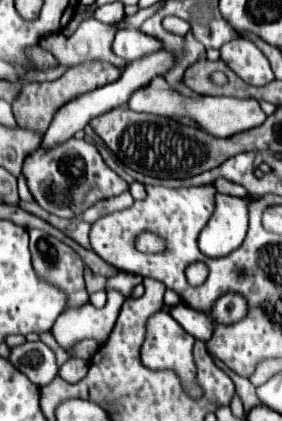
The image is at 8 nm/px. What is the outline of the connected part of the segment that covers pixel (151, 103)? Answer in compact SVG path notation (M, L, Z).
M156 79L150 85L138 89L132 97L128 107L132 111L144 111L152 115L166 115L166 117L188 117L190 121L198 123L202 129L216 137L230 137L232 133L240 133L244 129L252 129L254 125L262 125L266 115L255 99L234 99L234 97L186 97L178 89L174 89L164 79Z

